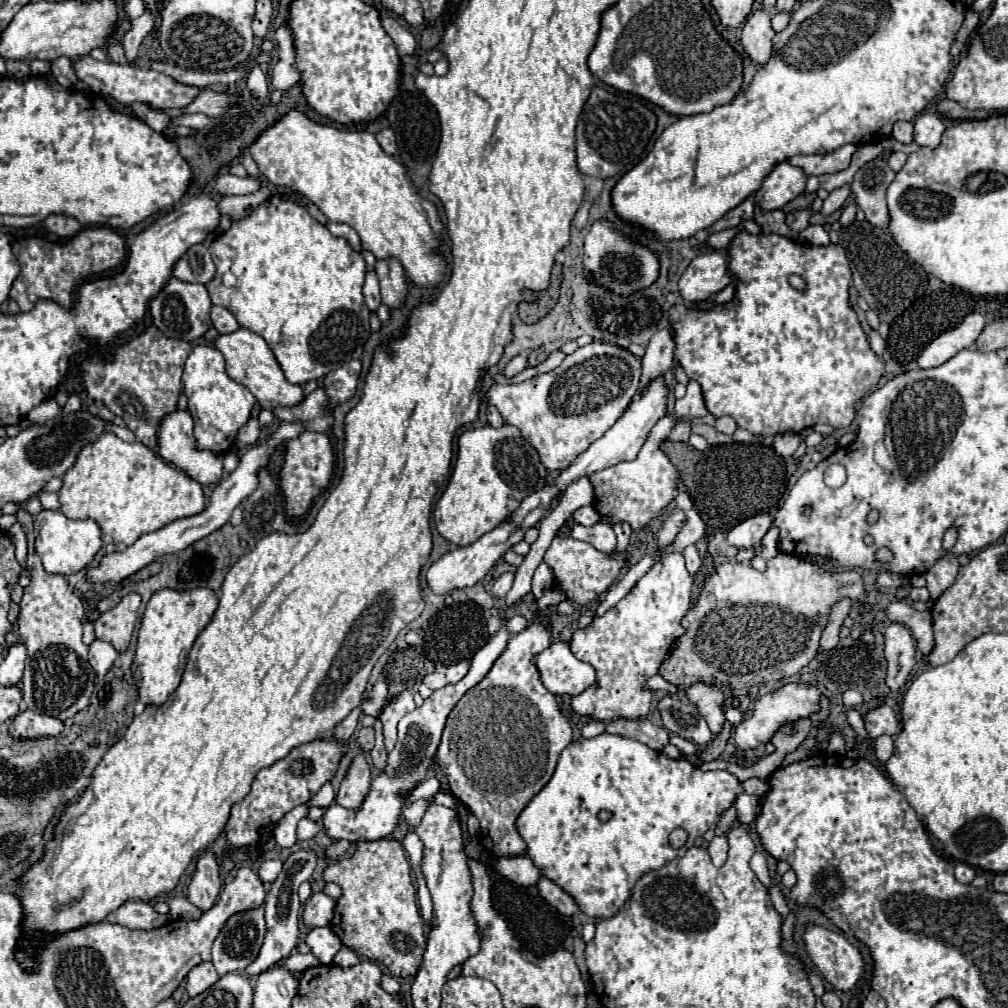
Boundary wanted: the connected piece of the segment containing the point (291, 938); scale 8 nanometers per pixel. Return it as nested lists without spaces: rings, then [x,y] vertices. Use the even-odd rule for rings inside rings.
[[[300,849],[296,853],[292,853],[286,861],[284,861],[284,867],[282,867],[282,873],[278,875],[278,879],[272,883],[268,895],[266,895],[266,927],[268,927],[268,933],[266,933],[266,939],[264,939],[264,945],[260,947],[260,953],[258,953],[258,959],[254,959],[254,963],[250,963],[250,967],[246,967],[246,975],[260,975],[262,971],[270,969],[272,965],[276,965],[278,961],[286,959],[292,949],[296,947],[298,943],[298,935],[300,935],[300,927],[298,927],[298,913],[300,913],[300,901],[298,901],[298,887],[302,881],[310,879],[312,873],[314,873],[314,867],[320,859],[320,853],[318,851],[306,851],[306,849]]]

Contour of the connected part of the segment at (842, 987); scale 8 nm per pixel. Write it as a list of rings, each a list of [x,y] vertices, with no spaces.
[[[808,925],[804,933],[806,951],[824,979],[838,991],[850,991],[864,973],[864,959],[842,933]]]

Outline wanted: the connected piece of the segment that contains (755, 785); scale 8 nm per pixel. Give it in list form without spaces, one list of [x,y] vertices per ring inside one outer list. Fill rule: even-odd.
[[[754,777],[754,779],[742,781],[742,789],[744,789],[744,793],[748,793],[748,795],[762,797],[762,795],[766,795],[766,791],[770,791],[770,783],[768,783],[768,779],[758,779],[758,777]]]

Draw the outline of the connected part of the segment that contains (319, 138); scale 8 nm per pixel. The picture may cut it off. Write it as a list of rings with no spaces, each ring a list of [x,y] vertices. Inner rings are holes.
[[[290,109],[284,117],[280,117],[274,125],[264,129],[256,137],[256,141],[248,147],[248,153],[256,161],[260,175],[264,175],[268,183],[278,189],[286,189],[306,197],[308,201],[318,205],[326,219],[334,223],[348,223],[350,227],[354,227],[360,235],[362,245],[370,249],[376,259],[400,259],[408,277],[418,287],[434,287],[442,279],[446,263],[442,261],[442,257],[432,253],[438,243],[438,233],[442,231],[438,211],[430,201],[418,195],[406,169],[382,151],[372,133],[340,129],[336,125],[322,125],[308,119],[300,109]]]

